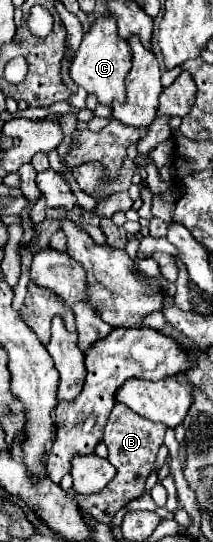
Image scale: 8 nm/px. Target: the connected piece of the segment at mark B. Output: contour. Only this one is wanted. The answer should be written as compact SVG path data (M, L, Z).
M115 403L109 421L105 425L105 443L109 447L109 463L117 469L117 475L113 477L113 481L101 491L101 493L93 493L93 495L81 495L75 493L73 487L67 491L69 497L73 497L77 501L77 505L87 511L91 517L95 517L101 523L111 523L113 515L123 509L129 501L141 497L145 493L145 479L149 475L149 471L155 467L155 457L159 447L163 445L165 439L165 425L161 423L153 423L137 413L133 413L127 405L123 403Z

